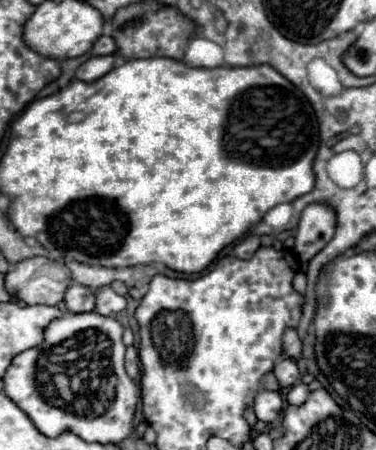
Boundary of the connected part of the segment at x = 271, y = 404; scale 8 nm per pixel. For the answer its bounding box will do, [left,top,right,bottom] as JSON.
[253,389,283,423]

